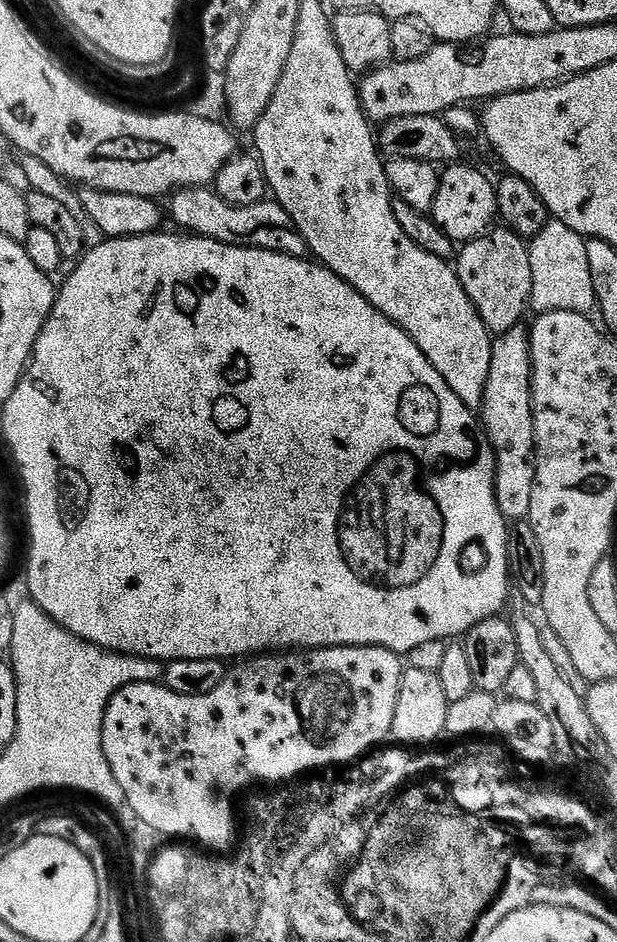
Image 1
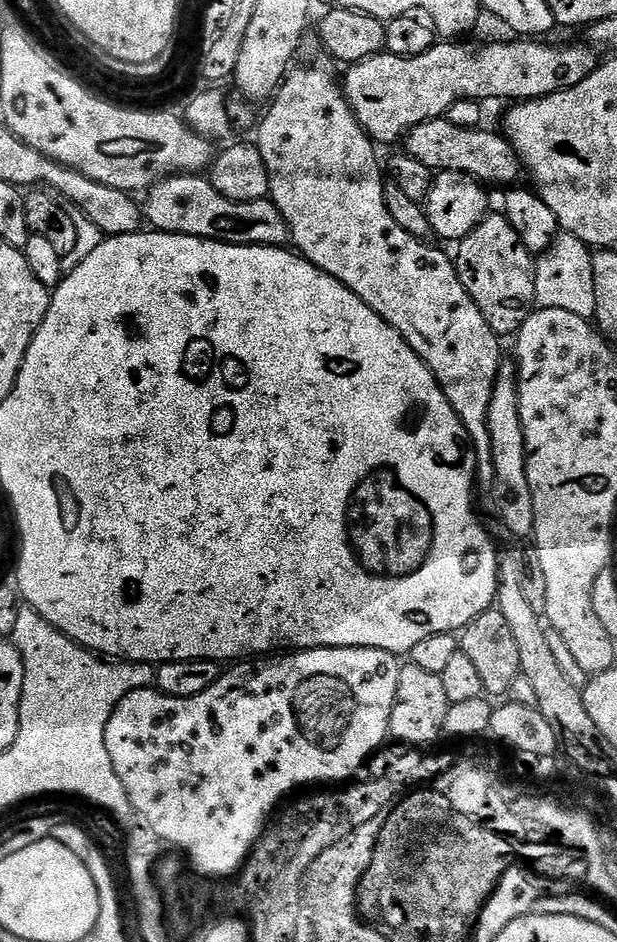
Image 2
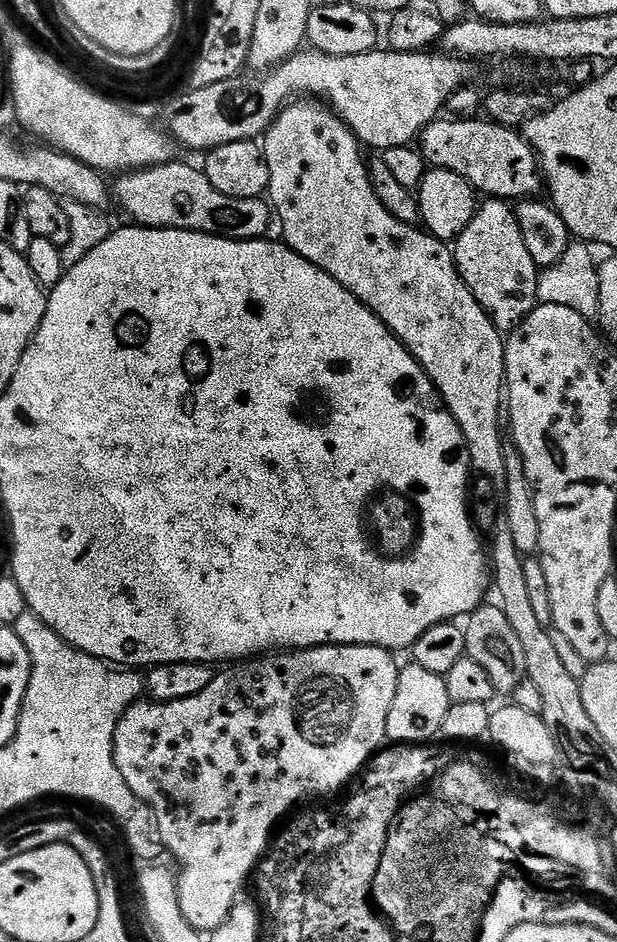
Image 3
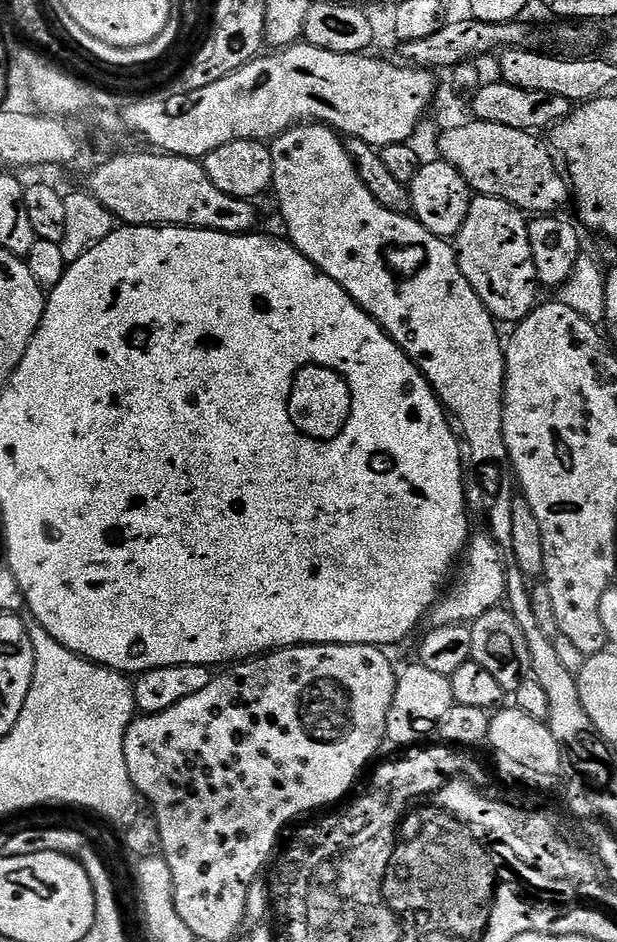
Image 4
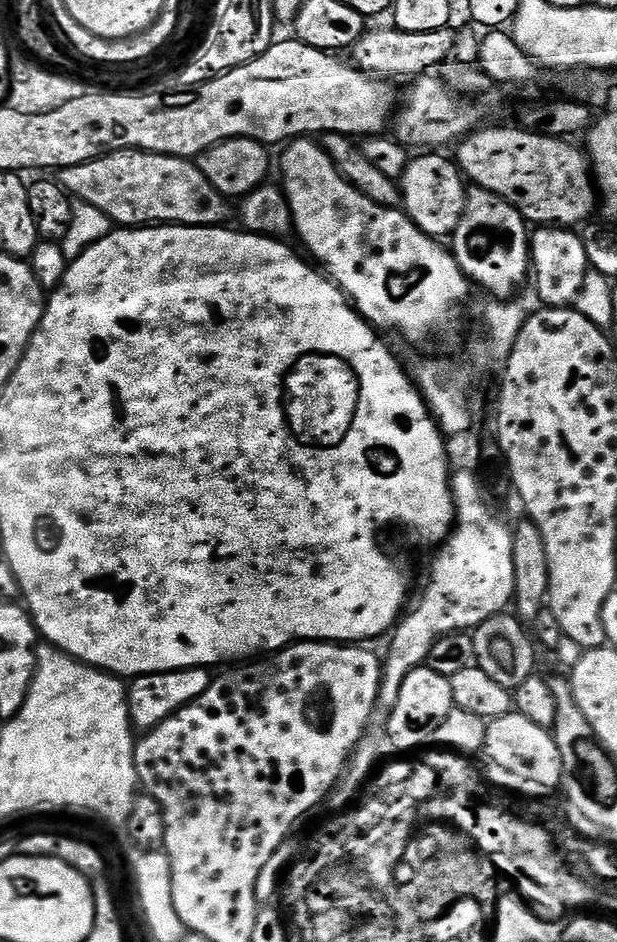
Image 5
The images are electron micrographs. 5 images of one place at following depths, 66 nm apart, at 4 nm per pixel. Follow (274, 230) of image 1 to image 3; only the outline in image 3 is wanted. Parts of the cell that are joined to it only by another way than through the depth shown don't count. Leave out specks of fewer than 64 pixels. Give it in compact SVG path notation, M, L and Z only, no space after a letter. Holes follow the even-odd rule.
M173 162L134 172L125 172L114 184L114 200L121 204L137 225L146 228L177 228L205 232L227 240L258 240L269 235L274 212L264 198L226 198L210 186L210 178L199 167Z

